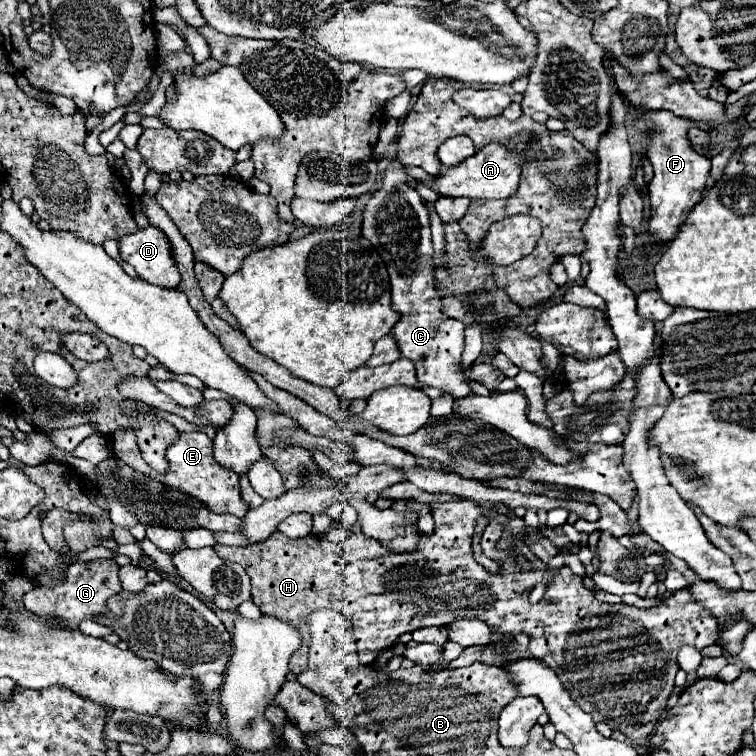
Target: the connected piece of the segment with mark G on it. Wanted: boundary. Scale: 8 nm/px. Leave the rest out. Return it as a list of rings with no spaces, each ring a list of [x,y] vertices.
[[[91,560],[91,562],[75,562],[67,568],[67,582],[61,586],[45,586],[33,588],[23,596],[23,604],[35,616],[51,616],[55,620],[63,620],[69,628],[79,628],[81,620],[99,622],[101,616],[109,612],[107,600],[119,594],[123,588],[117,578],[119,566],[115,560]]]

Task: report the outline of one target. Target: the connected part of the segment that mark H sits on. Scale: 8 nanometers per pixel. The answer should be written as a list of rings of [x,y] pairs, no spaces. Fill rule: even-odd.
[[[471,500],[431,502],[427,506],[435,530],[433,534],[419,534],[419,548],[415,552],[403,552],[403,556],[399,556],[399,552],[387,552],[377,540],[363,534],[349,534],[347,540],[331,544],[319,536],[291,540],[281,532],[273,532],[267,540],[253,546],[235,548],[217,544],[213,550],[219,558],[245,568],[253,582],[253,602],[263,614],[275,614],[303,630],[303,644],[289,662],[293,674],[301,674],[303,668],[307,668],[311,644],[307,618],[323,608],[335,610],[351,622],[359,662],[371,664],[381,650],[397,644],[403,632],[435,626],[435,600],[443,600],[443,604],[447,604],[447,600],[455,600],[455,604],[461,602],[461,596],[453,596],[453,590],[435,588],[449,580],[461,580],[463,574],[469,572],[469,568],[463,566],[475,562],[471,538],[477,518],[485,516],[485,512]],[[421,602],[425,602],[425,606],[421,606]]]

